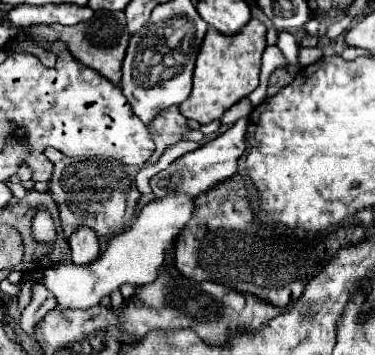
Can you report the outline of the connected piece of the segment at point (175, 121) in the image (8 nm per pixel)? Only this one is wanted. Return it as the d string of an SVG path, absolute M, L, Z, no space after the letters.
M167 108L165 112L161 112L161 116L157 116L157 120L153 120L153 124L147 126L155 142L155 152L149 158L149 164L157 162L165 148L177 144L183 138L183 134L189 130L185 122L187 118L179 112L179 108Z

